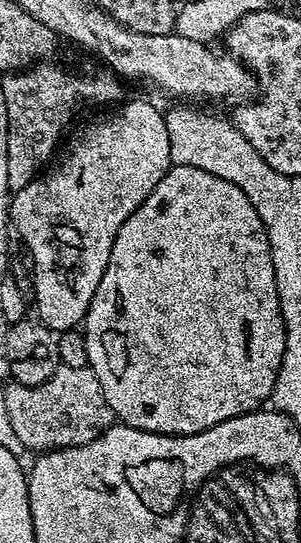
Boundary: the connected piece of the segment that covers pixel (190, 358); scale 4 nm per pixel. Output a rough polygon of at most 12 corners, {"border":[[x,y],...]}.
{"border":[[173,165],[85,312],[113,416],[185,437],[262,408],[267,231]]}

